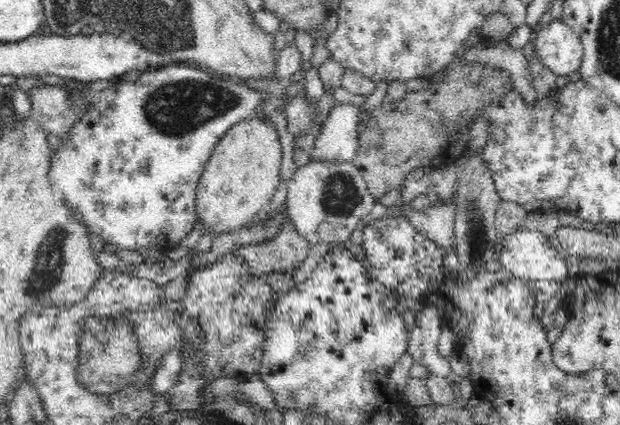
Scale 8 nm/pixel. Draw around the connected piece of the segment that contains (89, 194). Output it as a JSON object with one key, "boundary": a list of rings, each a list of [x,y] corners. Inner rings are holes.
{"boundary":[[[174,65],[172,66],[164,66],[164,68],[156,68],[155,70],[146,71],[145,73],[142,73],[137,80],[133,81],[126,81],[123,78],[113,78],[112,80],[94,80],[94,82],[86,82],[88,83],[88,86],[85,88],[85,91],[83,93],[78,92],[76,90],[76,84],[75,84],[75,90],[72,89],[72,86],[70,88],[66,87],[66,90],[70,91],[70,93],[74,93],[74,95],[80,95],[82,99],[84,99],[84,105],[86,105],[86,109],[88,109],[88,112],[86,112],[86,116],[82,116],[80,120],[76,120],[74,122],[74,126],[70,128],[70,134],[66,136],[66,138],[61,139],[61,146],[59,147],[57,152],[54,152],[51,150],[50,154],[50,172],[48,172],[48,176],[50,177],[50,182],[52,186],[52,190],[64,200],[64,203],[66,205],[70,205],[76,213],[81,216],[82,221],[84,221],[84,225],[88,227],[89,232],[94,232],[94,234],[98,234],[100,236],[100,239],[104,241],[104,244],[114,244],[116,245],[120,250],[126,249],[128,251],[138,251],[142,247],[146,247],[149,249],[153,254],[158,252],[168,252],[172,247],[176,247],[180,241],[183,238],[186,238],[188,234],[190,234],[190,231],[194,228],[194,224],[197,223],[197,214],[196,214],[196,207],[195,207],[195,192],[198,188],[198,183],[200,180],[200,177],[202,176],[202,173],[204,172],[206,163],[210,160],[210,157],[212,156],[212,153],[214,152],[214,149],[216,148],[216,145],[218,144],[219,140],[234,126],[234,124],[238,124],[238,122],[242,122],[242,120],[246,120],[246,118],[255,118],[259,115],[262,115],[262,108],[265,103],[265,100],[267,99],[267,95],[265,93],[262,94],[262,92],[255,90],[255,89],[249,89],[246,84],[244,83],[235,83],[228,81],[227,77],[221,77],[218,75],[212,75],[210,73],[204,73],[203,71],[200,71],[199,69],[193,68],[193,67],[186,67],[183,65]]]}

